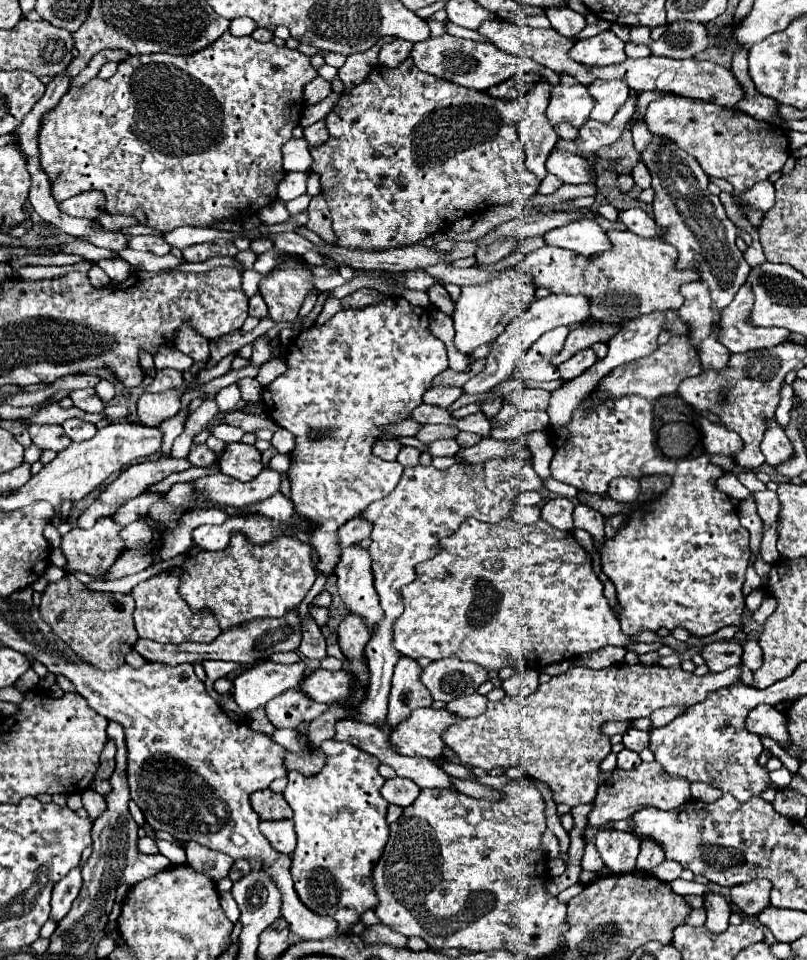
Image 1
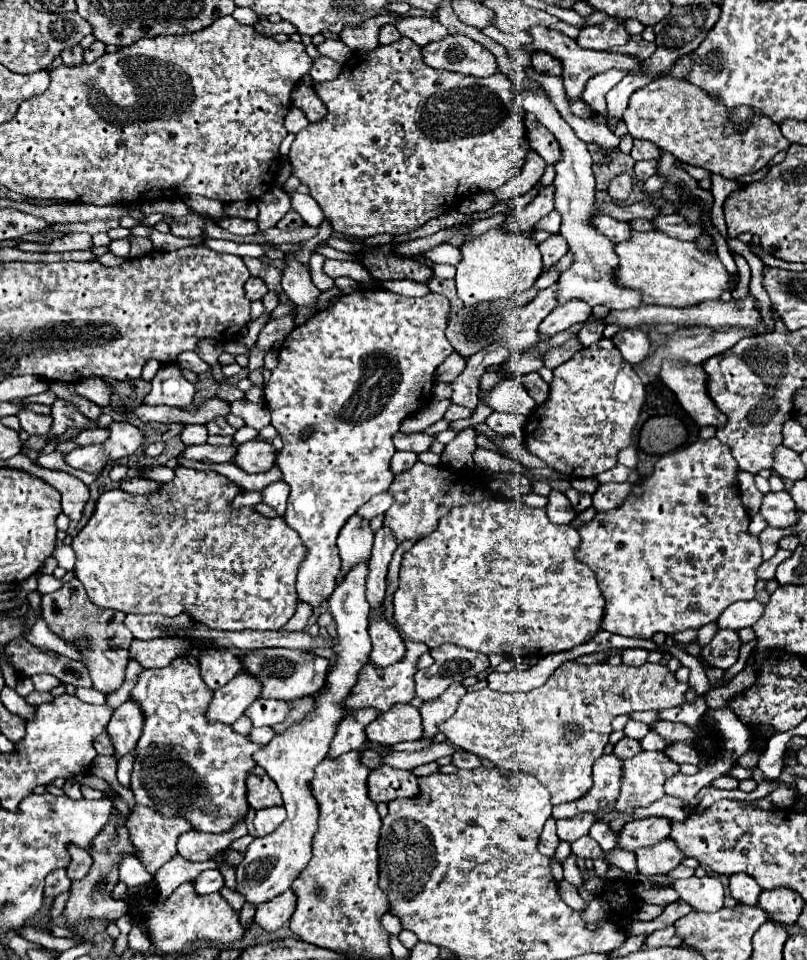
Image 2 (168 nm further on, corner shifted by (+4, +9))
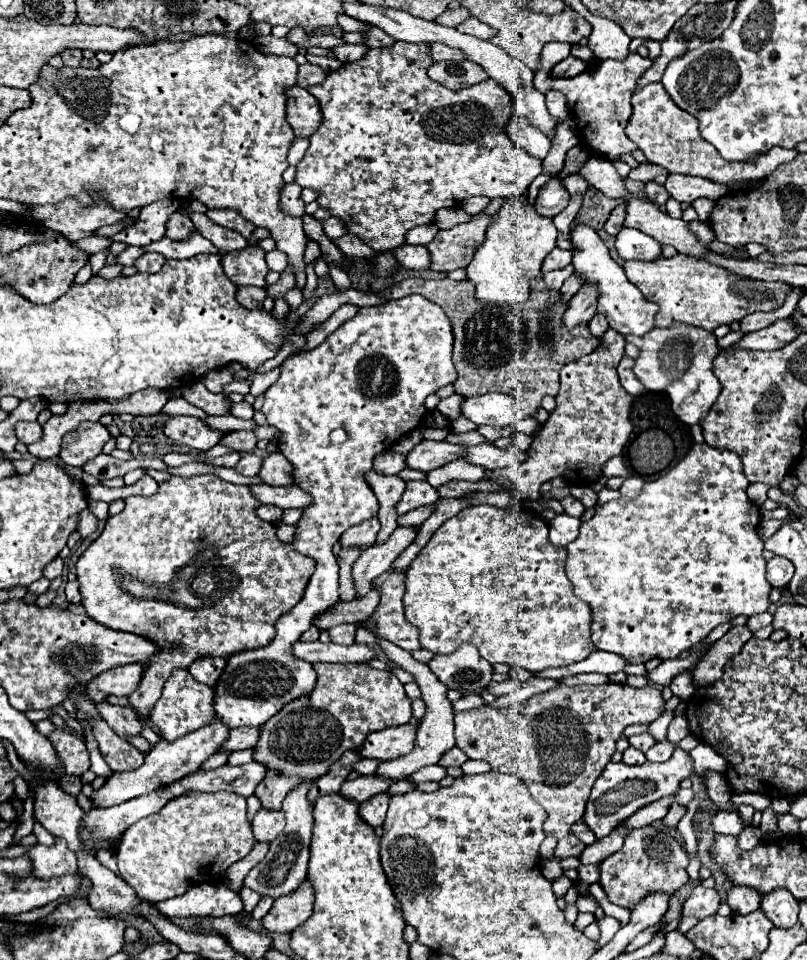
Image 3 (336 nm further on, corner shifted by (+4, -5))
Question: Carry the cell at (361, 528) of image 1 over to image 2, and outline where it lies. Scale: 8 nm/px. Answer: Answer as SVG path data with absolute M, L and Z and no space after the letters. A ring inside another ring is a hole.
M384 492L384 494L374 496L368 504L364 504L364 506L358 510L358 514L364 516L364 518L368 518L368 520L372 520L372 518L384 514L390 506L392 506L392 494L390 494L390 492Z

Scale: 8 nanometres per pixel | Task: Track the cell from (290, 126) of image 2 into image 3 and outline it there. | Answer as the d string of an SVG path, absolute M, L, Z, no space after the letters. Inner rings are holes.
M294 138L294 140L292 140L292 146L290 146L290 150L288 150L288 162L290 162L292 166L296 166L296 164L300 162L300 158L304 156L308 144L310 144L308 138Z

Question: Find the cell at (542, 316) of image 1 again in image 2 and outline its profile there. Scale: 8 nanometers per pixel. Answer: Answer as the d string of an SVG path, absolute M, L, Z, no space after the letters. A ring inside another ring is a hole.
M526 82L516 86L518 98L516 104L526 112L532 114L542 126L546 126L558 140L560 144L560 160L556 162L556 178L554 178L554 186L556 186L556 210L562 214L562 228L560 234L566 238L570 252L574 254L574 262L568 270L562 272L558 284L558 304L564 304L572 298L584 300L590 306L606 306L610 310L628 310L628 308L638 308L642 306L642 298L638 290L628 290L616 284L614 274L616 274L616 266L620 264L614 252L614 242L610 242L608 238L604 238L604 234L600 234L600 230L596 230L596 226L592 226L590 218L596 216L596 200L594 200L594 174L592 174L592 158L590 152L586 148L586 144L574 134L574 130L562 120L562 116L558 114L556 106L548 100L546 92L542 88L530 88Z

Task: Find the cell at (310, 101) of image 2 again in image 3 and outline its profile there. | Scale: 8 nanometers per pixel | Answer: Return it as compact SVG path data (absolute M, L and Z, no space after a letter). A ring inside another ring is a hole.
M288 88L288 104L286 104L286 120L292 126L296 136L312 136L322 124L322 110L316 98L300 88Z

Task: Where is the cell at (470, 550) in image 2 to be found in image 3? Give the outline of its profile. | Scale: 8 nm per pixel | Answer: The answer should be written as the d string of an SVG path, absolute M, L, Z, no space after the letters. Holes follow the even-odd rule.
M468 506L454 518L446 520L430 538L430 542L420 550L420 554L414 558L414 562L406 570L406 594L404 594L404 616L410 624L414 624L420 632L420 648L430 650L432 654L452 654L458 646L464 642L472 642L480 656L486 658L490 664L504 662L508 666L522 666L530 672L540 672L550 666L568 666L578 660L584 660L594 652L594 644L590 640L590 620L592 620L592 610L588 604L578 600L574 596L574 584L566 576L566 558L568 552L566 548L554 546L548 540L548 524L542 520L540 514L534 510L528 510L524 506L510 506L510 508L496 508L496 506Z

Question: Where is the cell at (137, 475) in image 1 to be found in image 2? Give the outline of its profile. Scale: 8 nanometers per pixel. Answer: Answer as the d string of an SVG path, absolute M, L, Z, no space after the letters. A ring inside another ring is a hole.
M210 444L188 446L184 448L182 456L202 462L232 462L232 458L236 456L236 446L210 446Z

